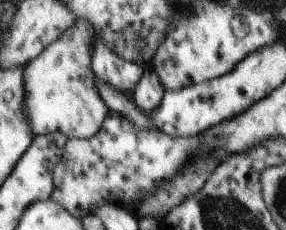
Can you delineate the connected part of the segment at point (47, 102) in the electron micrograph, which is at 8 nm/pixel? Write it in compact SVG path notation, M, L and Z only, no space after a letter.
M75 19L73 27L67 29L55 43L47 45L39 57L31 59L23 69L23 85L27 91L27 109L31 119L31 135L46 135L51 131L60 131L66 138L87 138L95 135L107 116L107 107L92 85L91 43L95 39L95 29L85 19Z

